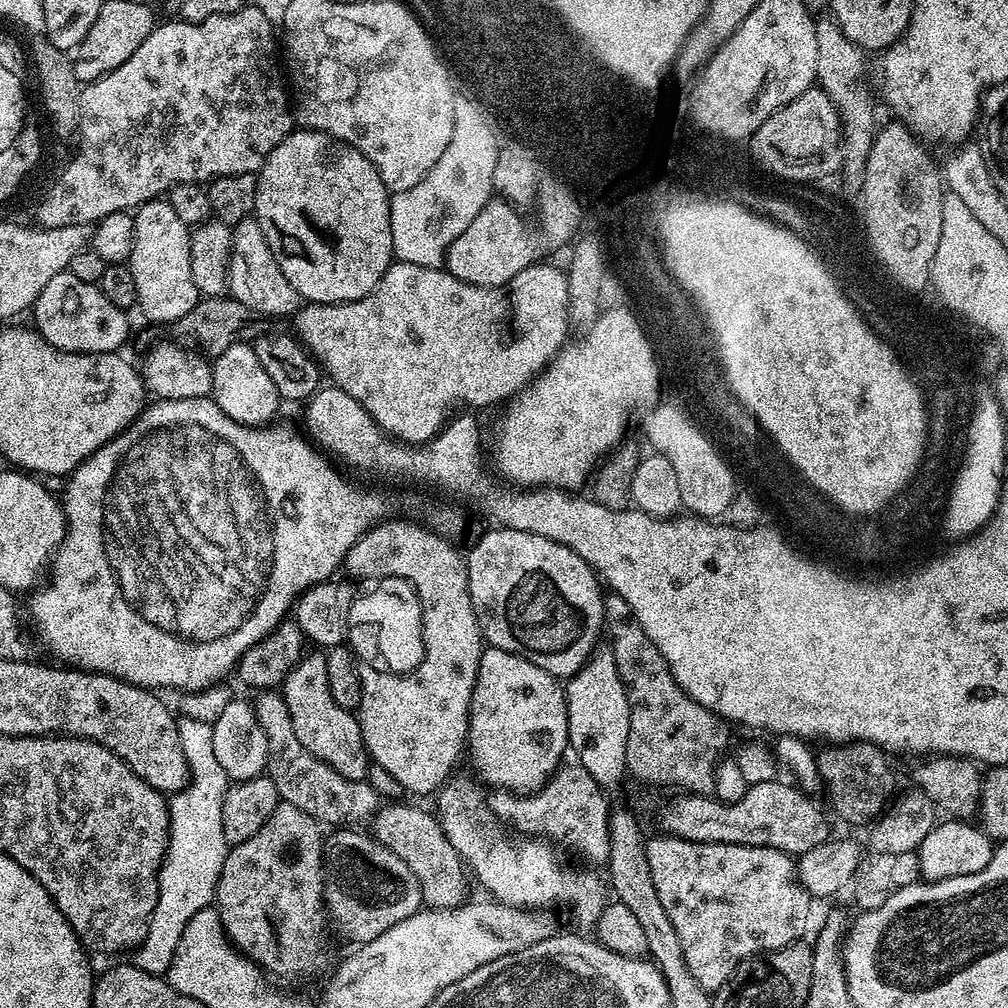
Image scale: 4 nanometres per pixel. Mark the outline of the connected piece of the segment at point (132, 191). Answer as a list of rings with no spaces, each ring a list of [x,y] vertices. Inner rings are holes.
[[[246,6],[242,10],[238,10],[234,14],[222,14],[214,18],[206,18],[197,24],[190,24],[183,18],[175,18],[169,24],[164,22],[157,23],[156,27],[152,29],[150,38],[146,38],[146,42],[142,42],[142,46],[138,46],[138,50],[134,50],[134,54],[130,54],[130,58],[126,58],[126,62],[122,62],[122,66],[118,66],[118,70],[110,70],[110,74],[106,74],[102,78],[92,81],[91,84],[85,84],[80,89],[80,130],[78,133],[78,141],[80,140],[80,153],[65,166],[60,172],[60,177],[52,184],[52,189],[44,196],[44,201],[36,208],[36,216],[39,227],[42,228],[57,228],[58,226],[70,226],[71,224],[87,224],[89,226],[95,225],[97,220],[106,218],[106,214],[114,214],[115,212],[126,212],[135,210],[140,205],[145,204],[148,200],[154,200],[163,197],[176,184],[182,182],[190,182],[191,184],[207,185],[209,182],[218,179],[220,176],[229,176],[230,174],[246,174],[247,172],[259,173],[260,167],[266,162],[266,158],[270,154],[270,150],[274,150],[274,146],[278,146],[278,142],[282,142],[294,130],[294,108],[290,103],[290,92],[286,87],[286,76],[282,71],[282,64],[276,61],[276,48],[278,52],[278,36],[274,31],[274,25],[267,20],[265,14],[253,6]]]

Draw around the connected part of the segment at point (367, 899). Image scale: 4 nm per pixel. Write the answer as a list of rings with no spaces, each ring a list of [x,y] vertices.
[[[336,830],[324,841],[324,902],[326,905],[326,916],[329,921],[336,923],[336,928],[348,940],[353,940],[353,945],[359,946],[378,938],[390,926],[402,922],[407,916],[413,916],[415,912],[421,911],[422,901],[420,899],[420,887],[418,878],[386,846],[382,846],[371,835],[363,836],[360,830]]]

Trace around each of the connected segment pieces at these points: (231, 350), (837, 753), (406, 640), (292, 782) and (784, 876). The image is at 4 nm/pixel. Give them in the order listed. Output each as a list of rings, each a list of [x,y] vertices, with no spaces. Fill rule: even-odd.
[[[251,343],[232,344],[220,356],[215,357],[212,373],[212,395],[220,409],[234,422],[251,428],[268,426],[277,419],[276,411],[282,405],[282,397],[274,390],[266,370],[258,363],[258,354],[254,354]]]
[[[867,742],[838,744],[825,749],[817,755],[816,762],[819,779],[824,780],[824,792],[828,795],[827,807],[832,807],[848,824],[871,825],[888,808],[894,796],[896,776],[888,765],[889,757],[883,748]]]
[[[383,576],[369,588],[372,588],[369,592],[361,591],[350,606],[347,647],[352,649],[360,664],[368,664],[379,672],[392,672],[396,676],[413,672],[418,662],[424,660],[424,619],[418,594],[412,589],[410,582],[397,576]]]
[[[260,690],[255,696],[258,726],[262,726],[262,734],[266,734],[268,747],[266,775],[277,787],[279,799],[290,806],[298,806],[298,810],[314,817],[324,826],[360,826],[363,820],[364,823],[371,821],[376,809],[381,807],[382,797],[370,787],[367,780],[342,778],[338,770],[314,758],[314,754],[310,754],[310,750],[298,742],[294,722],[290,722],[290,710],[286,710],[286,702],[279,691]]]
[[[656,834],[653,840],[651,837],[644,849],[654,890],[658,890],[662,910],[678,932],[686,966],[705,990],[722,987],[746,958],[785,948],[803,937],[800,935],[808,924],[810,897],[797,880],[793,857],[786,853],[762,846],[690,842],[667,834]]]

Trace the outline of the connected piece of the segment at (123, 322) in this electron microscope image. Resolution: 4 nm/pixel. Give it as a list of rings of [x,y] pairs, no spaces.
[[[70,271],[54,274],[54,278],[46,282],[46,290],[42,290],[36,299],[35,312],[35,331],[43,340],[64,352],[116,352],[128,336],[129,313],[114,306],[100,287],[81,282]]]

